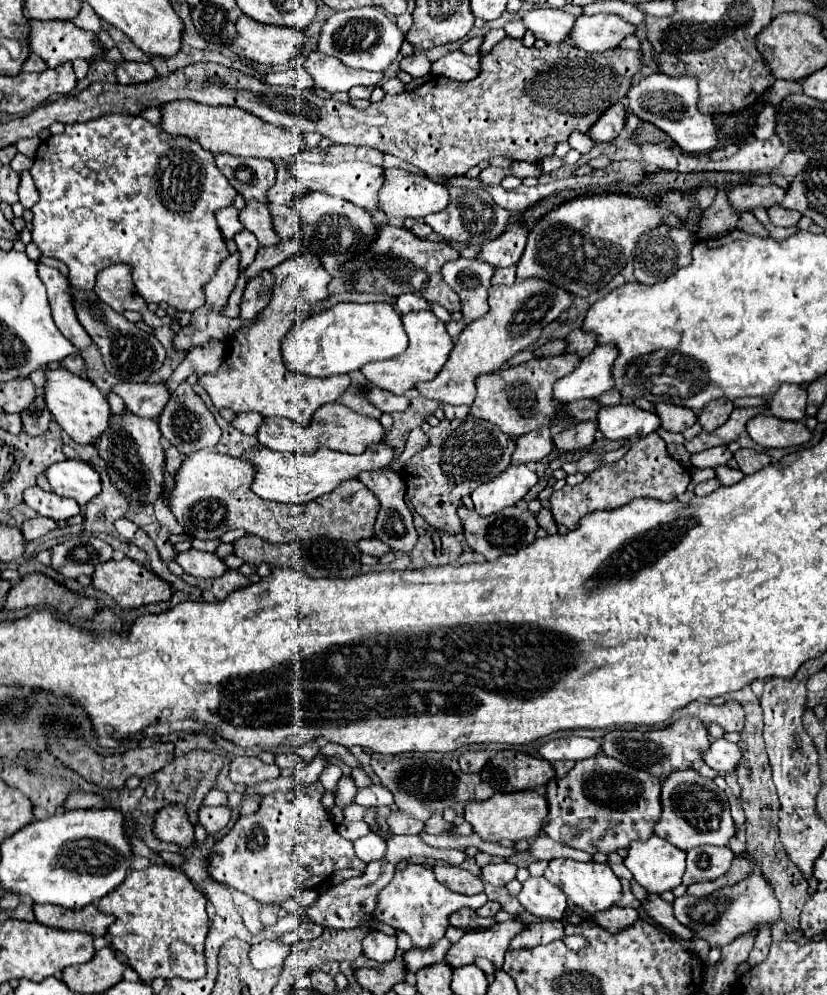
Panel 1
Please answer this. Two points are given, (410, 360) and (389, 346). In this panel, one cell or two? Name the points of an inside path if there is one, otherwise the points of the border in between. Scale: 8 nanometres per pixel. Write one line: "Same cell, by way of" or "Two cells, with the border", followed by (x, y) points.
Two cells, with the border (360, 371), (364, 364), (397, 358), (406, 351), (406, 348), (408, 348), (408, 337), (402, 324), (401, 315)

